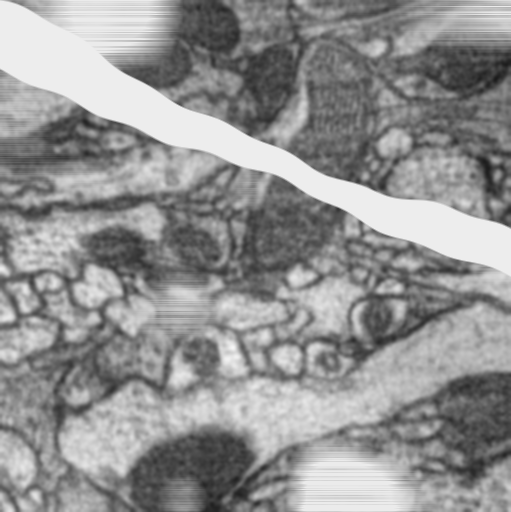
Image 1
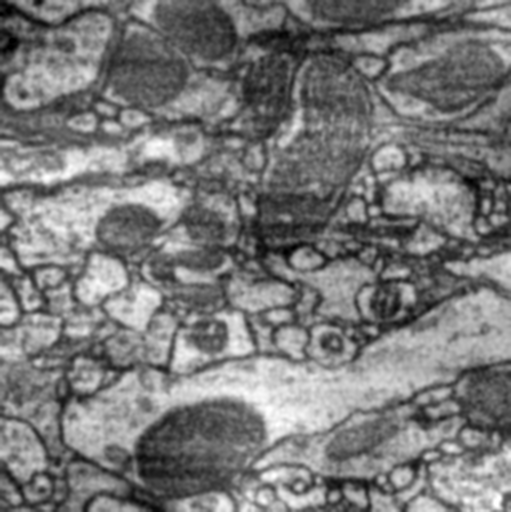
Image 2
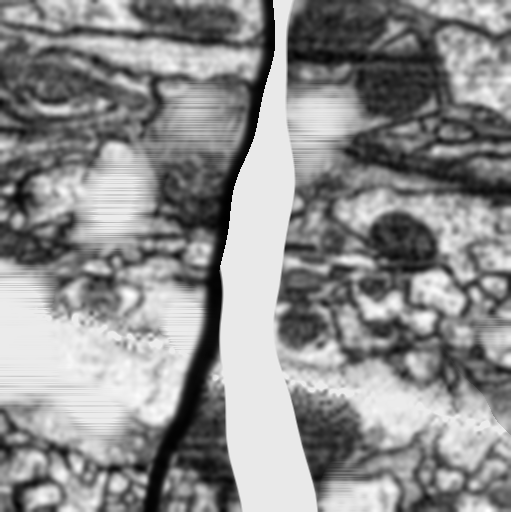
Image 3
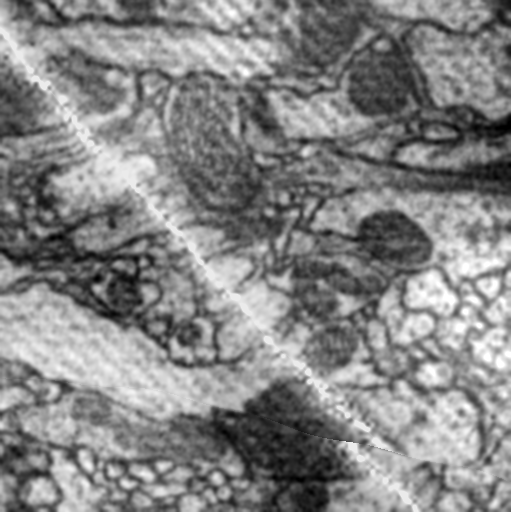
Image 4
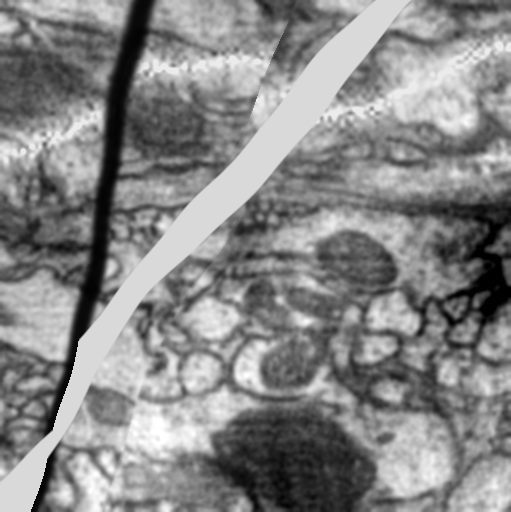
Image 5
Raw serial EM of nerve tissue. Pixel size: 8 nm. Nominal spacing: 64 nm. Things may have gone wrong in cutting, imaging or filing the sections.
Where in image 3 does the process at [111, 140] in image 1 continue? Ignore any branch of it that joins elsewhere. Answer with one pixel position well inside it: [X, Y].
[410, 129]

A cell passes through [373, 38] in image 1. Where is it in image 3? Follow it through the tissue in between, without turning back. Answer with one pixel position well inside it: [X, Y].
[170, 90]

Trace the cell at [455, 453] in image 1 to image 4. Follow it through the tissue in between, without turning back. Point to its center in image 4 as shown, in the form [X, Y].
[6, 423]

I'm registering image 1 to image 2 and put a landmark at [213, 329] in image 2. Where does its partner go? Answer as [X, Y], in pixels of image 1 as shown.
[205, 349]

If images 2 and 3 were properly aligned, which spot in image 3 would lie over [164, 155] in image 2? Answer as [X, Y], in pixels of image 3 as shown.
[377, 165]

